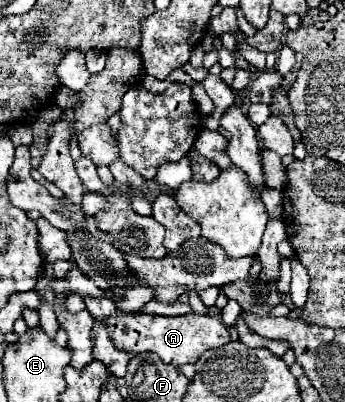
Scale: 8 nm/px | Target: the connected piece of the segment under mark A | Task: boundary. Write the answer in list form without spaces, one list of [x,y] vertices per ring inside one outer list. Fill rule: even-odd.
[[[115,313],[107,321],[109,335],[113,343],[119,349],[125,349],[129,357],[145,351],[155,351],[165,363],[173,367],[181,367],[185,363],[195,363],[197,357],[205,349],[221,347],[231,341],[227,327],[223,321],[215,315],[197,315],[197,313],[187,313],[187,315],[177,315],[177,317],[159,317],[159,315],[145,315],[145,313]]]

